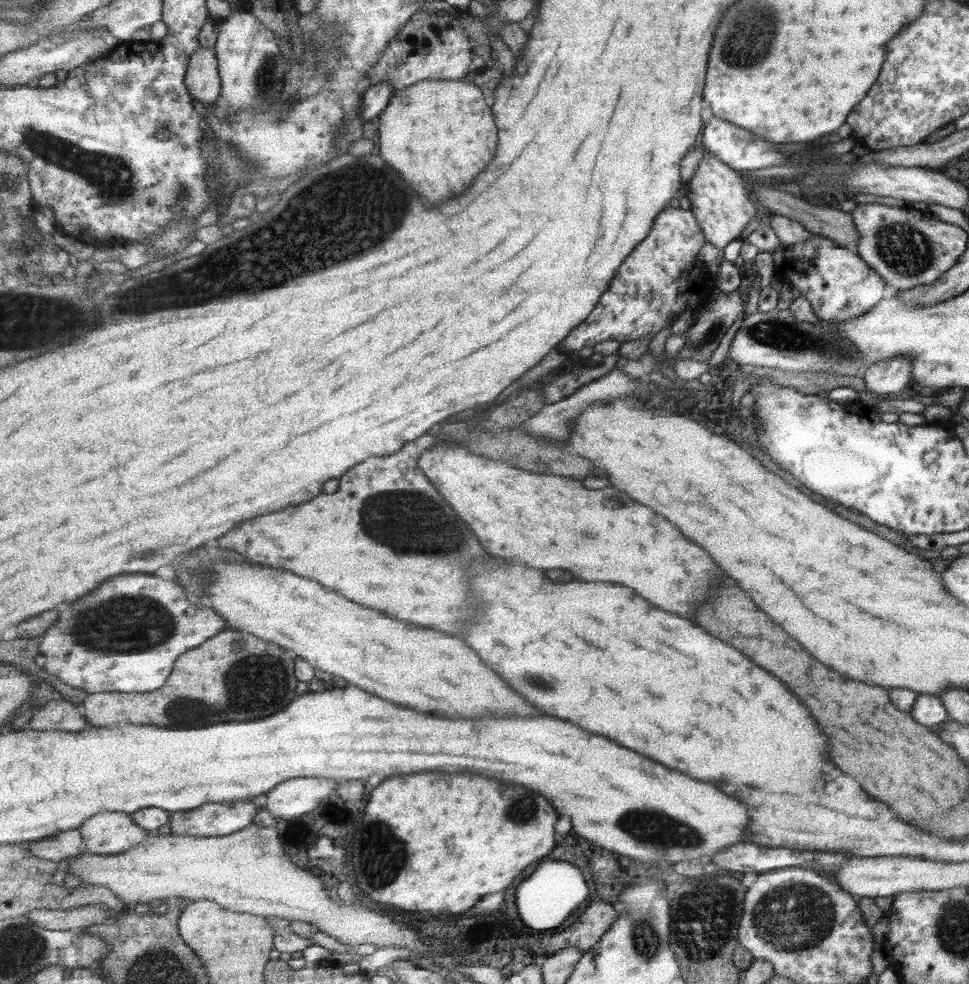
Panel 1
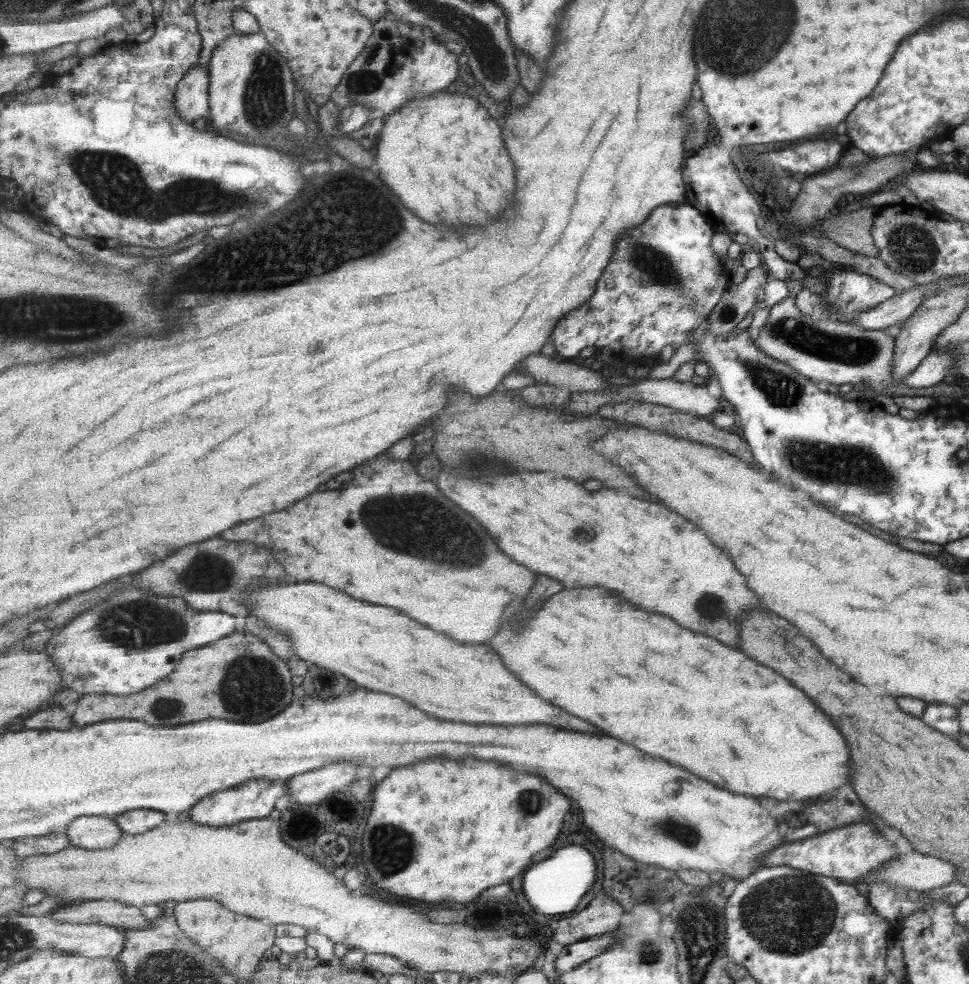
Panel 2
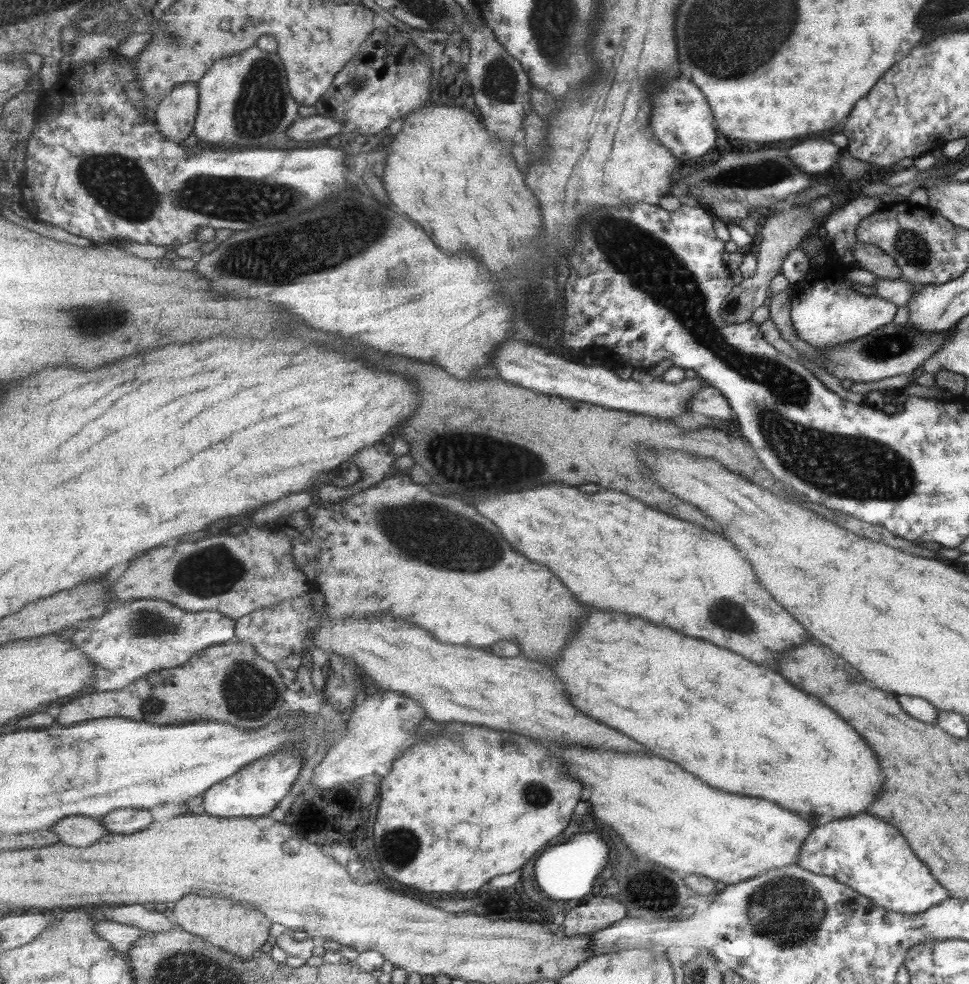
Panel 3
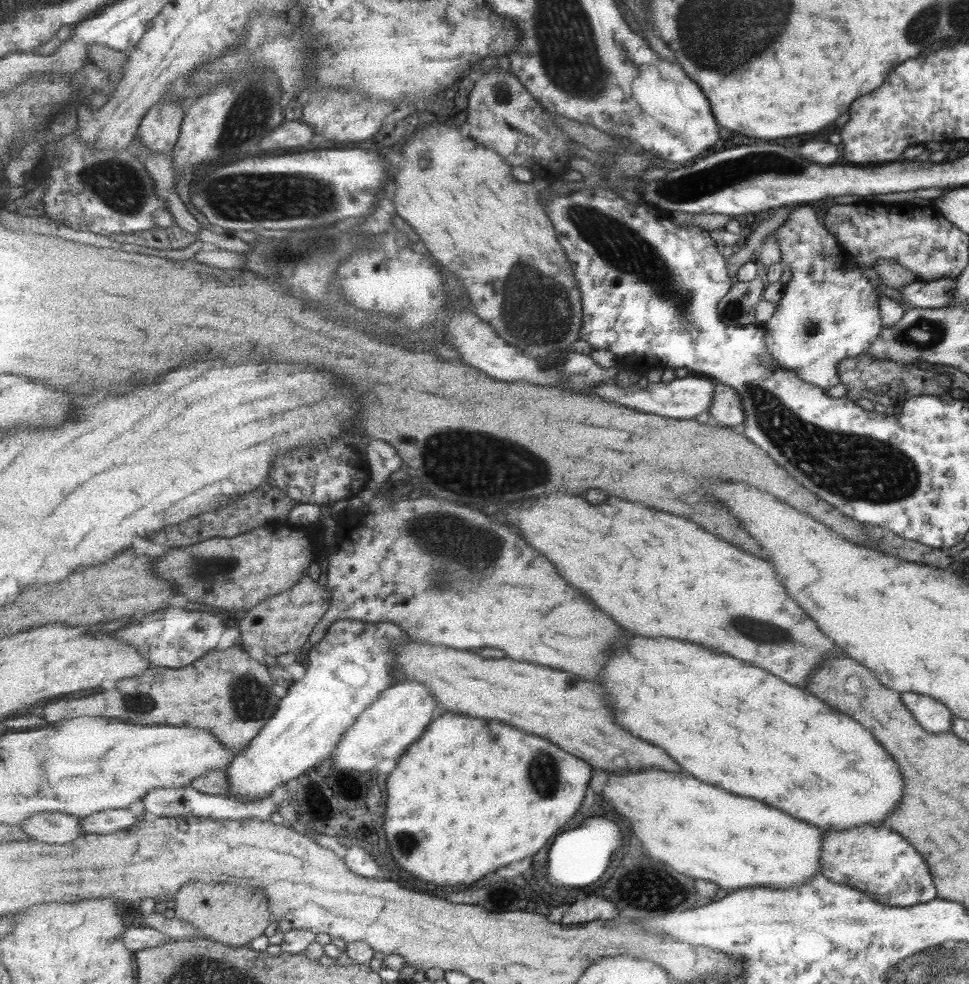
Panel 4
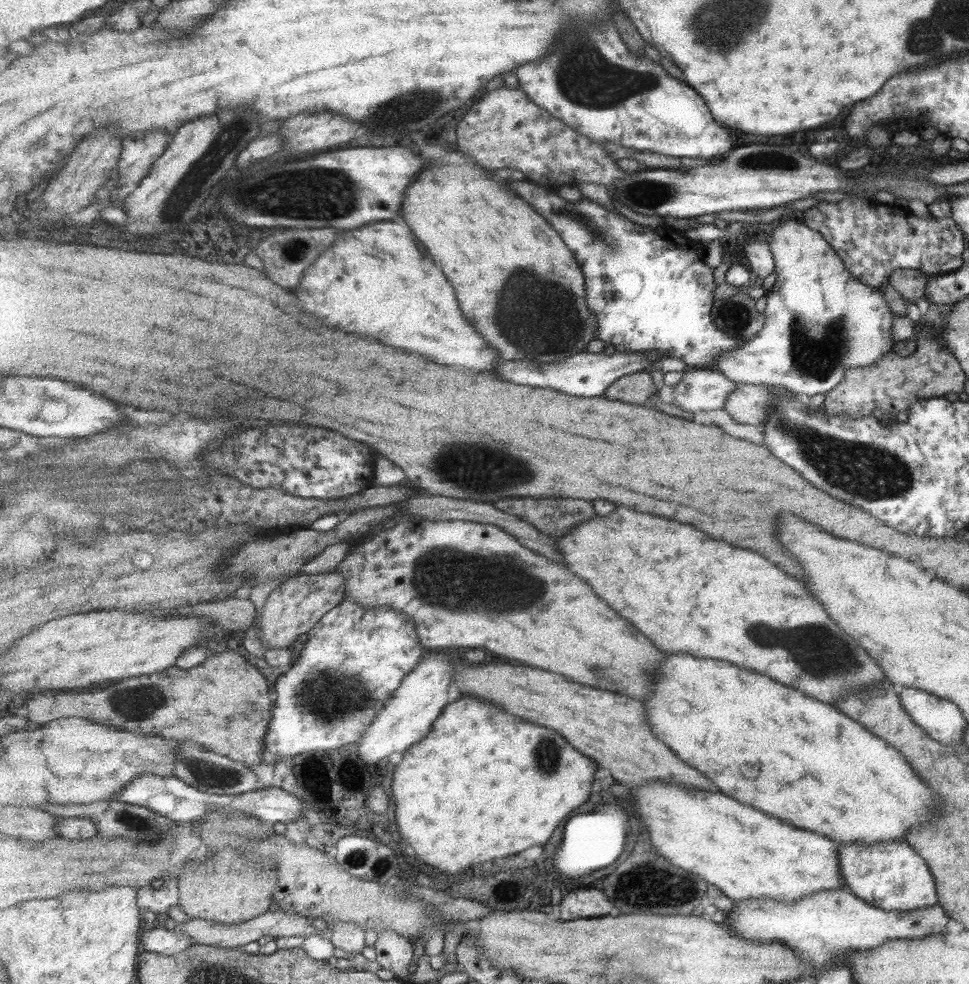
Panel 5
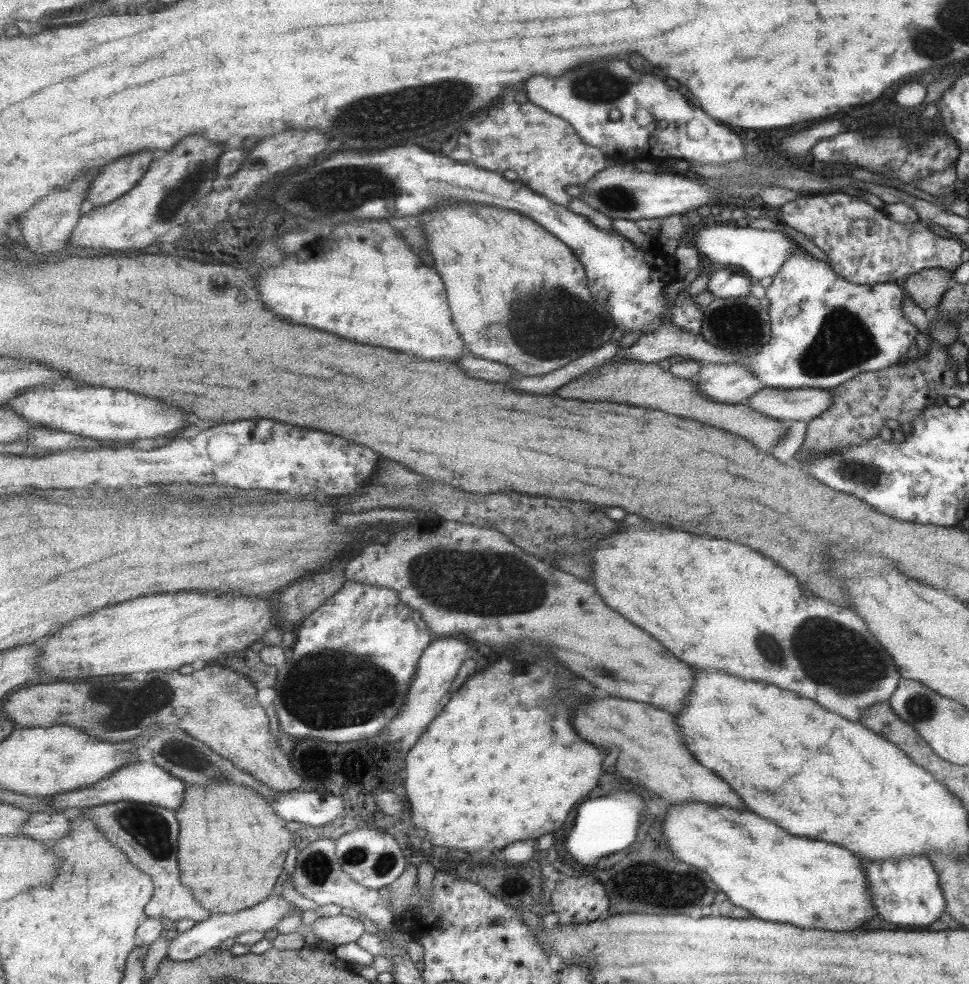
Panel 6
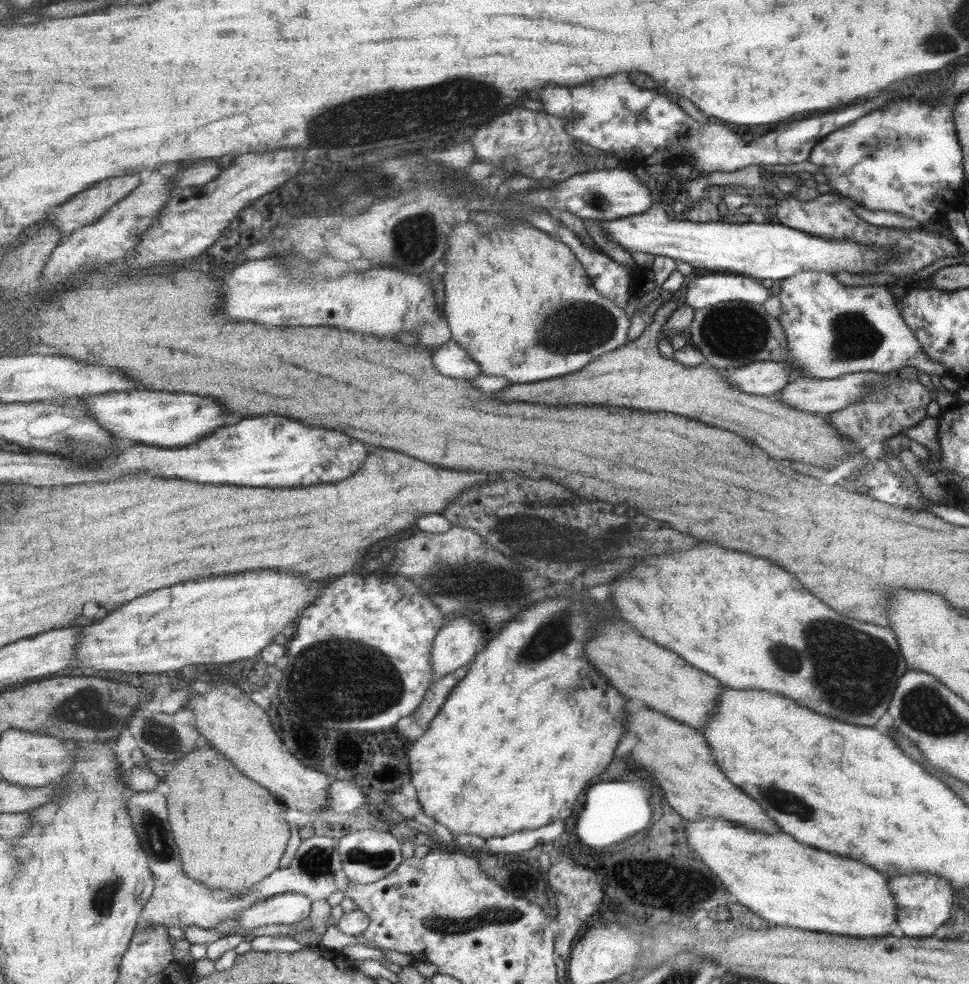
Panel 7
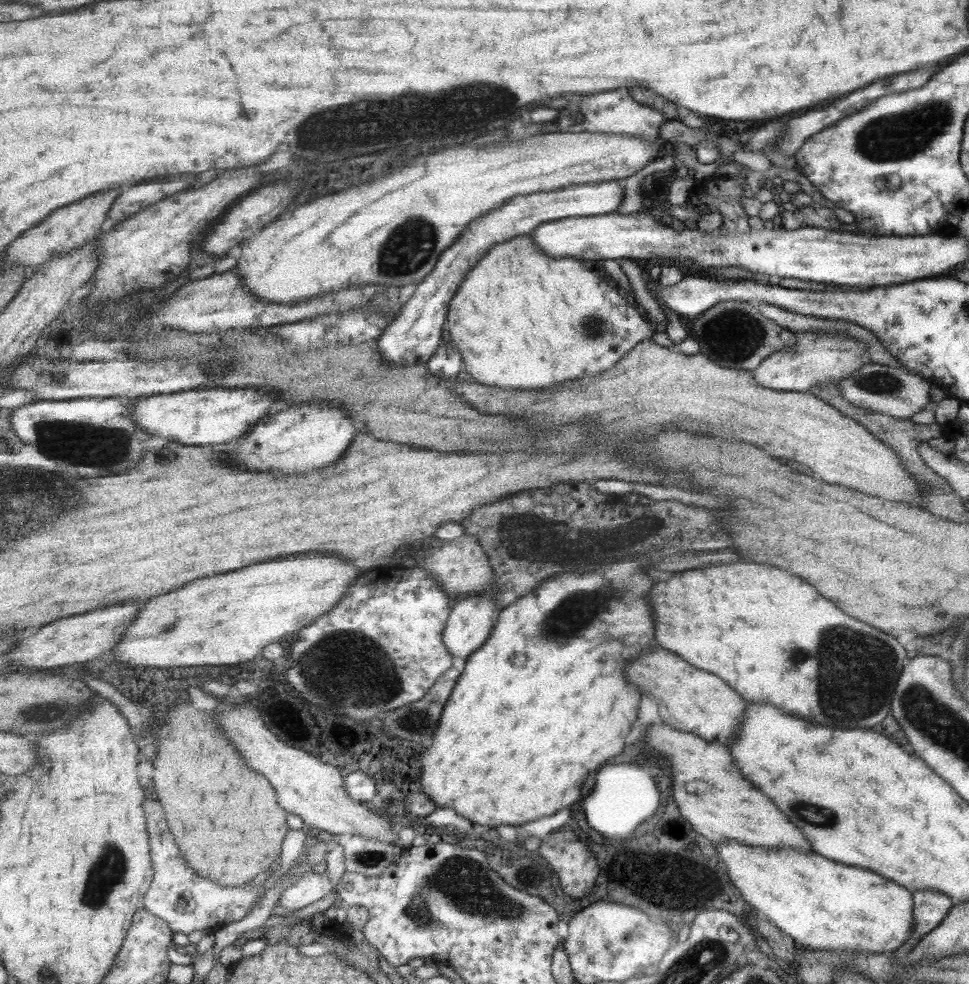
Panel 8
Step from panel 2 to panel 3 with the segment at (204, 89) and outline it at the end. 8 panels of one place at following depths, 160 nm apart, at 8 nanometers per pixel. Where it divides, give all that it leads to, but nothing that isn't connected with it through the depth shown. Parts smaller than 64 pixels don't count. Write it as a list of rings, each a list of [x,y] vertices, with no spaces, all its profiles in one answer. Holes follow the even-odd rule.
[[[197,82],[182,84],[158,103],[155,122],[167,140],[183,142],[194,132],[201,100],[198,86]]]

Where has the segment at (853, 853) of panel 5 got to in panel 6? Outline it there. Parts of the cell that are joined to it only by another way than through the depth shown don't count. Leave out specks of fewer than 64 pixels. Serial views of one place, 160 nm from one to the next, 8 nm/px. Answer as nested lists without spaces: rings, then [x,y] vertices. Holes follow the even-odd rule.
[[[915,856],[897,860],[871,860],[861,858],[866,874],[867,890],[872,894],[872,906],[878,918],[899,926],[923,928],[935,922],[945,911],[946,900],[938,884],[938,873],[927,858]]]

